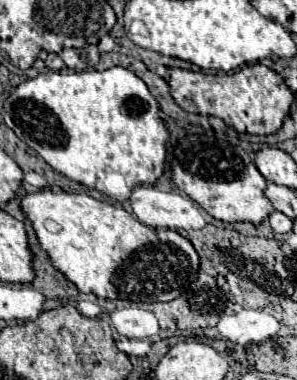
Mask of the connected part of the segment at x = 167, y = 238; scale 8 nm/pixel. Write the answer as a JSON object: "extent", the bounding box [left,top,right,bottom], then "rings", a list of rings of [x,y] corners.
{"extent":[22,189,200,303],"rings":[[[50,189],[30,193],[22,199],[22,211],[32,221],[42,249],[52,259],[54,267],[60,269],[66,279],[70,279],[82,293],[92,293],[104,299],[128,299],[142,303],[172,301],[188,289],[190,283],[198,277],[200,257],[194,245],[176,231],[170,229],[152,229],[142,225],[122,207],[92,199],[78,193],[56,193]]]}

